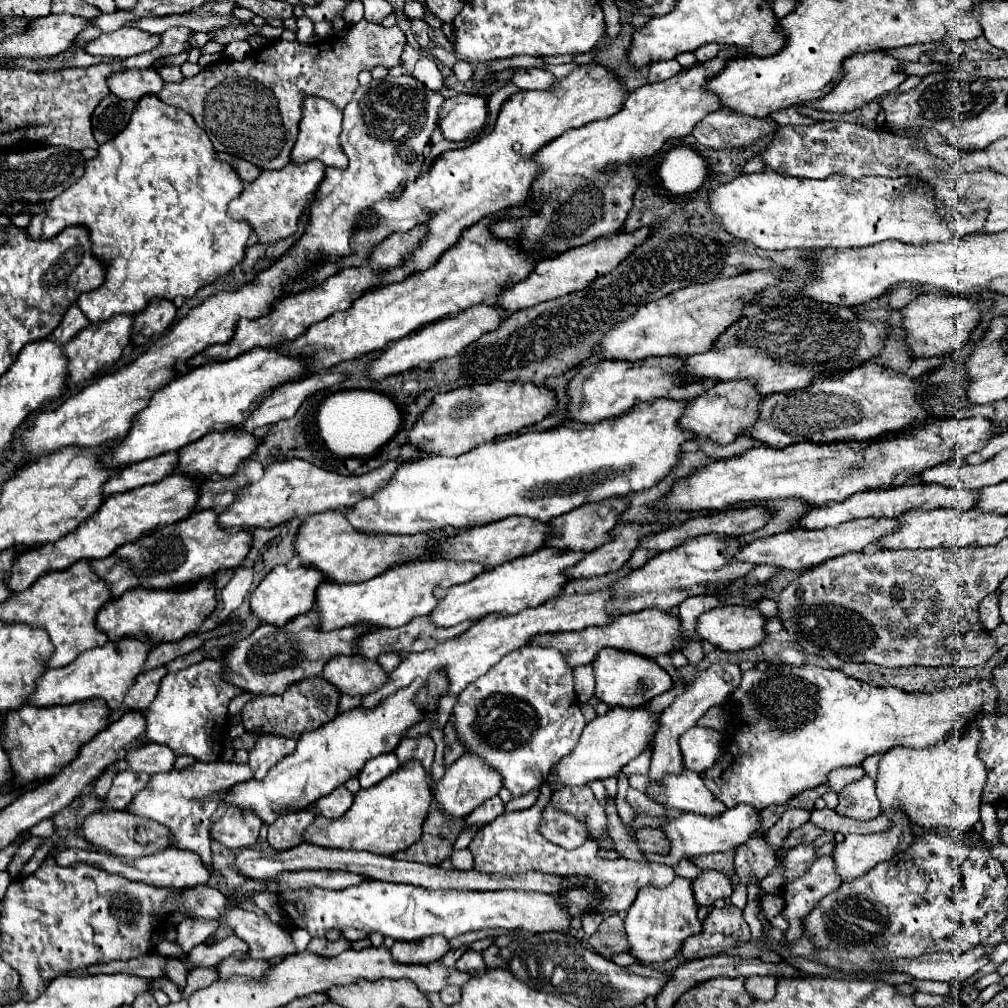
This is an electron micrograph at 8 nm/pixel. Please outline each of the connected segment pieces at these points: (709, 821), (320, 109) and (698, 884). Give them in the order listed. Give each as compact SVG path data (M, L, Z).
M738 804L718 816L698 816L692 812L682 812L678 818L668 818L668 822L662 824L662 832L666 832L666 838L670 840L670 853L659 855L644 853L649 862L674 866L682 858L690 858L696 854L712 854L712 852L726 852L732 848L738 848L744 844L758 828L758 812L754 808L748 808L748 804Z
M306 96L304 100L304 116L300 120L298 140L292 150L292 162L308 162L308 160L322 160L326 166L346 168L348 160L342 152L340 144L340 130L342 130L342 110L336 104L330 104L330 100L320 96Z
M702 870L702 876L692 882L694 898L700 906L712 906L718 898L728 898L732 894L732 882L720 870Z

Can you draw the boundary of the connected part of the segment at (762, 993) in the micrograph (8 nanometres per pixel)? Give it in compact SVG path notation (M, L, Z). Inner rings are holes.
M752 976L746 980L746 990L758 1000L770 1000L776 994L777 981L774 976Z

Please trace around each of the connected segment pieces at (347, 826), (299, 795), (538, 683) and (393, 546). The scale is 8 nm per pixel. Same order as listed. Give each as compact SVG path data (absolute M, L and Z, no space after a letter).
M408 762L406 768L386 776L372 788L360 790L354 796L352 808L340 818L316 816L304 832L304 842L342 848L342 850L368 850L374 854L396 854L414 844L422 834L422 822L432 802L426 770L418 762Z
M410 684L408 688L402 688L388 696L374 710L354 708L350 712L338 714L332 722L320 726L314 732L304 732L298 740L298 748L294 750L294 754L286 756L274 768L270 768L266 778L240 782L230 788L222 796L222 800L226 804L238 804L240 808L254 810L266 824L272 824L272 812L282 814L304 810L308 804L330 794L348 778L356 776L364 768L366 760L384 752L392 752L398 746L404 732L412 724L420 722L424 716L412 702L418 688L420 684Z
M526 646L506 654L490 672L480 676L470 688L458 694L458 700L452 710L454 730L458 740L464 744L468 754L478 756L488 766L502 774L504 788L510 790L512 798L520 798L540 784L546 782L550 768L574 748L574 738L580 736L586 720L578 708L574 696L572 670L566 666L566 660L554 648Z
M328 510L322 514L310 516L298 530L296 540L294 540L294 550L296 556L300 558L300 564L306 568L316 568L324 574L328 582L334 584L358 584L366 582L390 566L402 564L402 562L412 562L422 556L426 556L426 546L428 542L442 540L450 536L452 532L460 532L456 528L444 528L428 534L418 534L418 536L372 536L372 534L360 534L354 532L350 524L346 524L346 518L342 516L340 510Z

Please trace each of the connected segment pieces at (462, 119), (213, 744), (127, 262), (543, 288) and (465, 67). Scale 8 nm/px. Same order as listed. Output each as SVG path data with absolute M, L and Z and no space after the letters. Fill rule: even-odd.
M456 94L446 98L440 114L440 130L446 140L464 142L476 138L486 126L488 106L482 96Z
M202 660L180 672L166 674L154 702L144 712L148 742L166 744L176 756L216 762L222 752L218 734L222 732L222 722L228 722L228 704L240 692L240 688L222 680L222 662L218 660Z
M144 96L128 122L128 126L112 140L98 148L98 156L86 160L84 176L66 192L50 202L44 220L44 238L56 236L62 228L84 224L94 242L94 254L106 260L106 278L94 292L82 294L78 306L92 324L104 322L114 314L140 312L152 298L174 300L176 296L194 296L194 292L228 274L238 262L244 260L248 238L252 236L250 224L232 220L228 216L230 200L242 192L242 180L230 164L216 158L210 138L194 118L174 106L164 104L158 96Z
M646 228L634 232L634 234L616 234L614 238L598 238L590 244L572 248L570 252L562 252L562 256L554 256L554 258L546 258L542 262L536 264L536 268L528 274L528 278L520 280L518 284L502 290L498 296L494 296L494 306L506 310L506 312L516 312L516 310L524 310L524 308L532 308L538 306L546 300L552 298L560 298L564 294L576 292L586 288L594 278L612 272L636 246L642 244L642 240L648 236L650 232Z
M456 61L453 66L454 74L460 82L465 83L472 76L472 70L470 69L471 64L464 61Z

